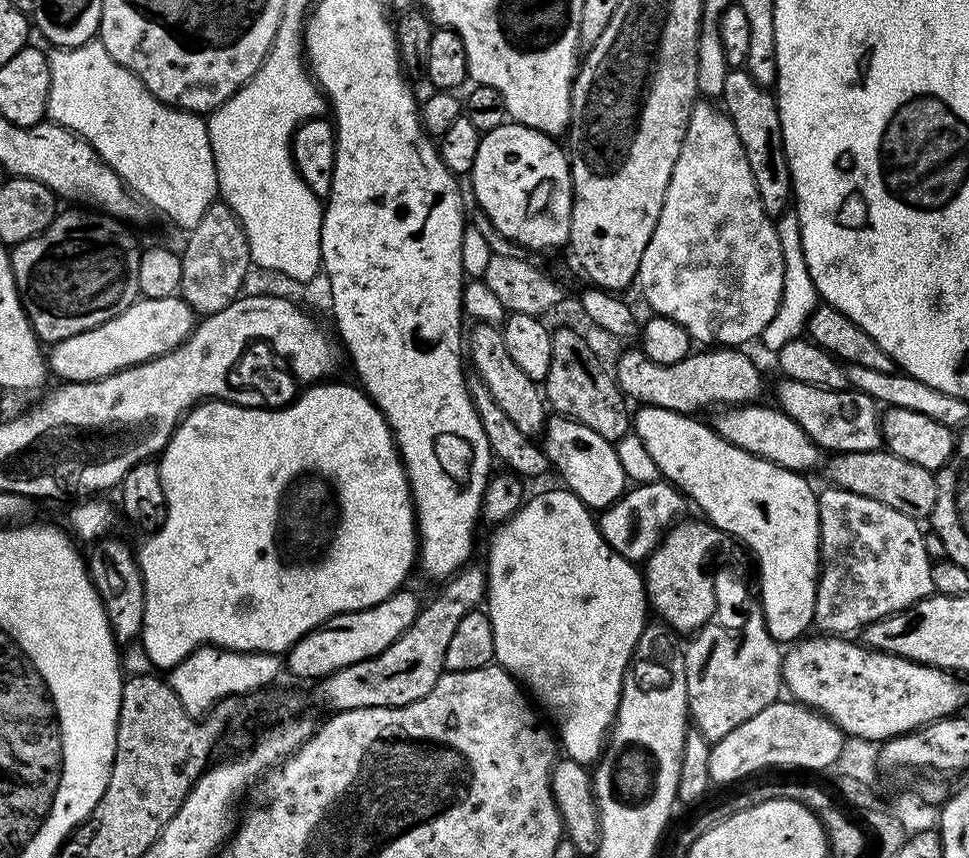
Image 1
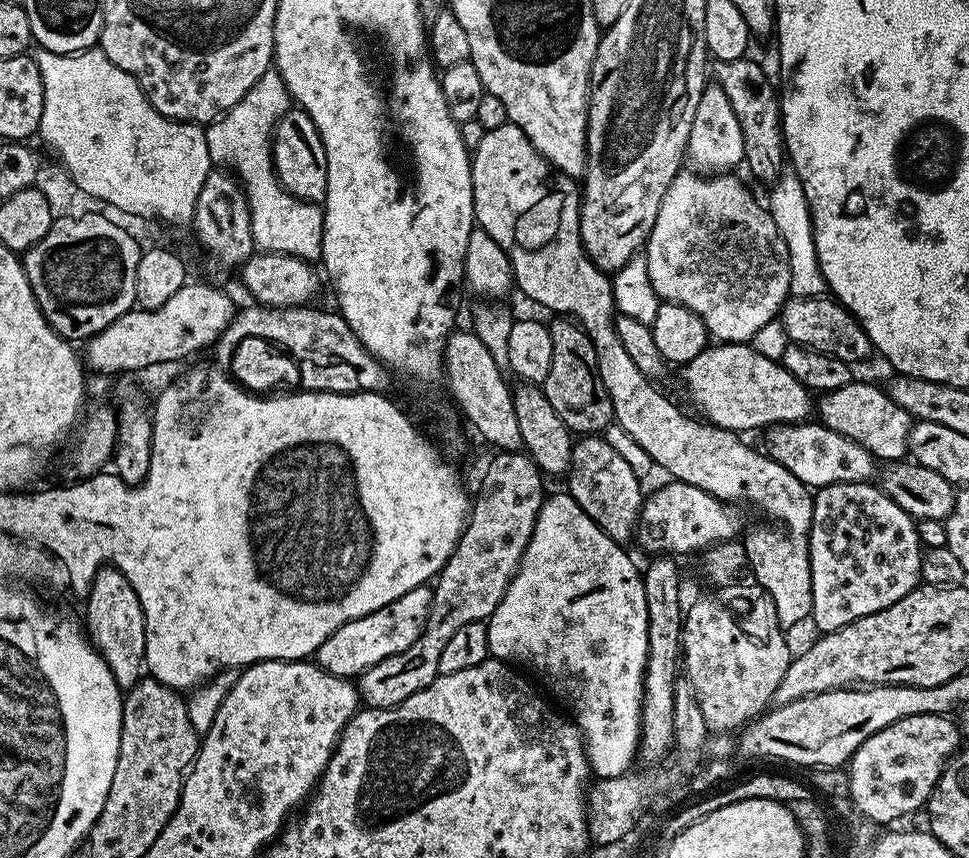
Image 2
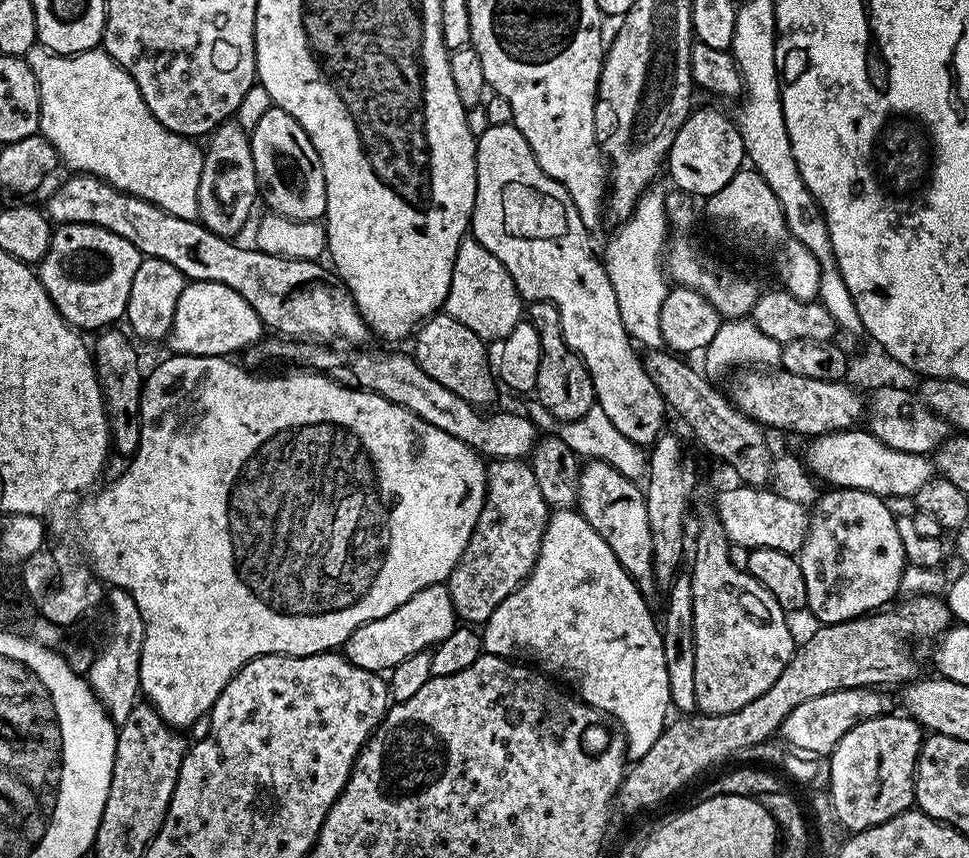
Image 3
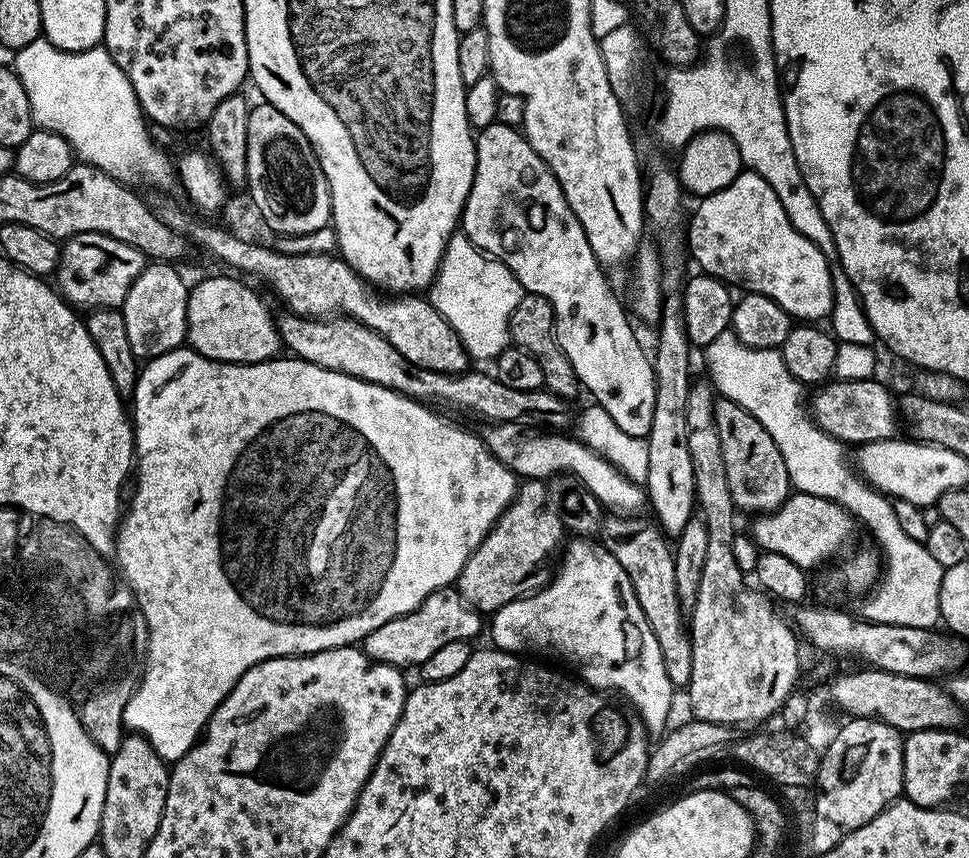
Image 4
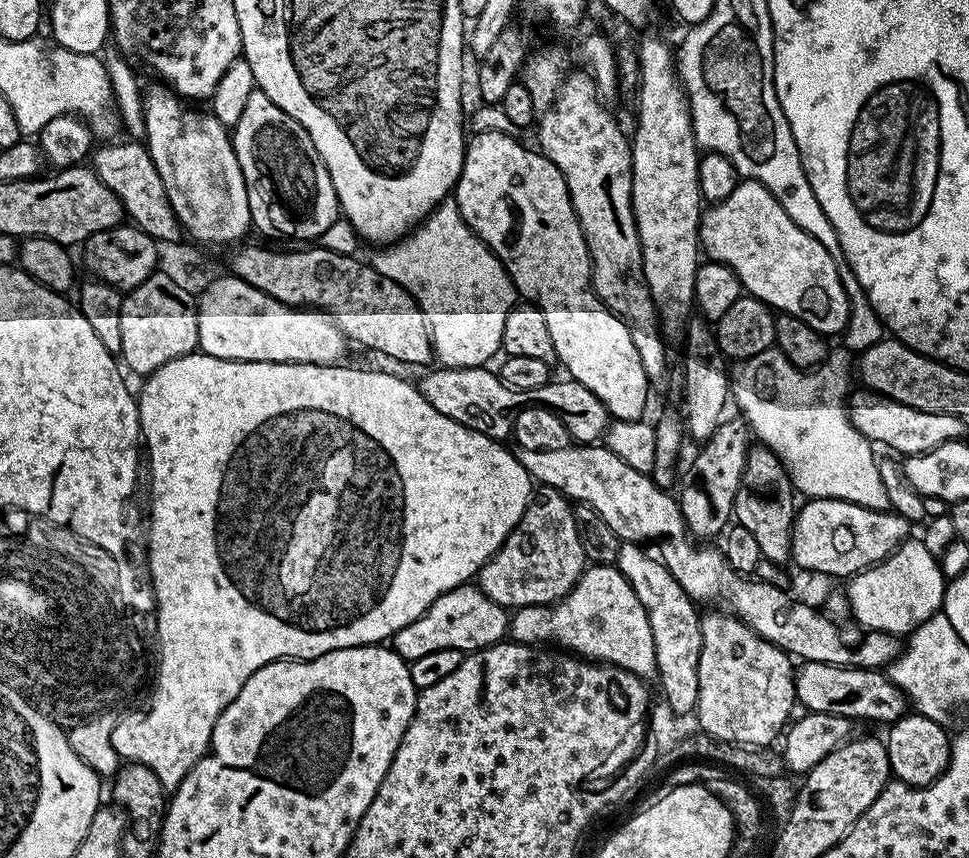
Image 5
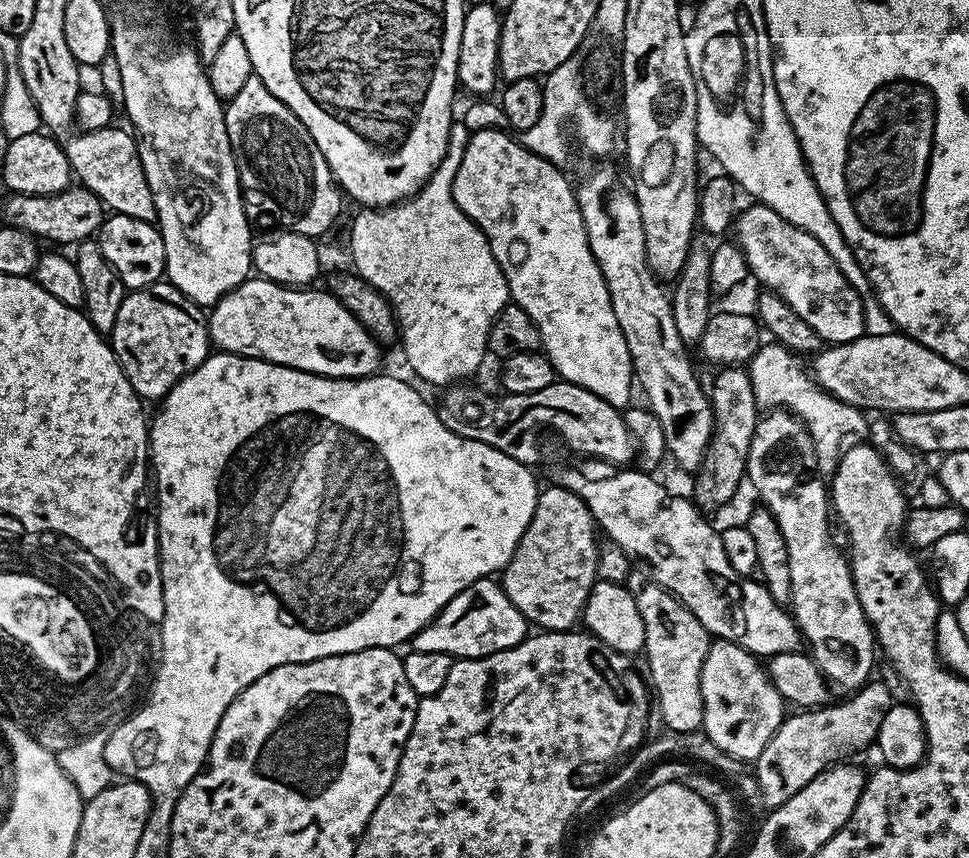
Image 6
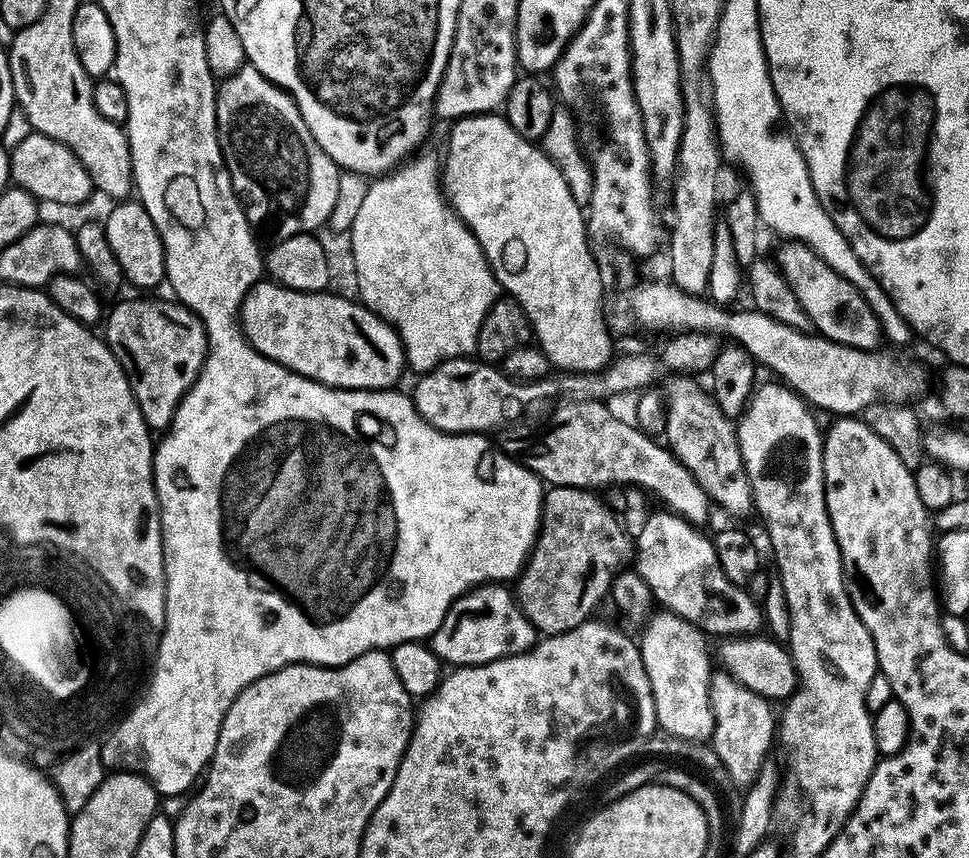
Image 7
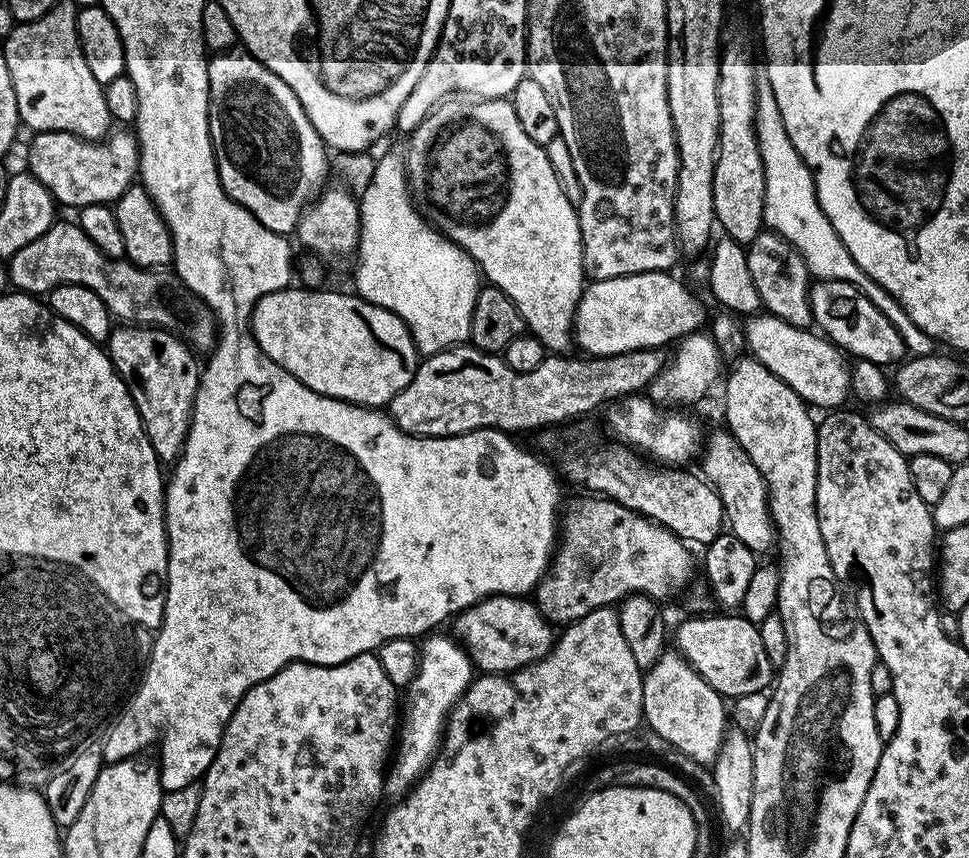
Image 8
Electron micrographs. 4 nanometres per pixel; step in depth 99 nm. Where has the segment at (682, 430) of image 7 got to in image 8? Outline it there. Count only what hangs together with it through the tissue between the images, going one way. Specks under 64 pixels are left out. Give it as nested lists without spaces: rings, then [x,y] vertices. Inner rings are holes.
[[[720,426],[717,432],[712,432],[709,436],[707,433],[699,464],[699,471],[722,502],[724,518],[731,535],[742,538],[742,542],[746,542],[746,546],[750,546],[750,550],[757,554],[763,554],[771,544],[773,547],[774,525],[768,512],[768,487],[758,466],[750,462],[750,454],[742,450],[727,427]]]

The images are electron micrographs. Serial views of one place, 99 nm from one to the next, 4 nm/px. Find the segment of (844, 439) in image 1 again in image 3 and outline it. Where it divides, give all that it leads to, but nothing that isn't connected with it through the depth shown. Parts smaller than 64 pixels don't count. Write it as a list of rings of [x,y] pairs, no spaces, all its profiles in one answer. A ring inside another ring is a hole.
[[[874,389],[866,400],[866,428],[890,450],[902,450],[906,454],[928,456],[948,441],[950,425],[943,420],[915,391],[906,389]]]

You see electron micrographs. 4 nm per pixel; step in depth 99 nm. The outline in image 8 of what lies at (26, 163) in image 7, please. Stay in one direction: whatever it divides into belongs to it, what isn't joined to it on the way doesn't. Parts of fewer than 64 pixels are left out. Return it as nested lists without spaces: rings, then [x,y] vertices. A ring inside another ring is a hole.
[[[112,130],[103,140],[84,140],[69,132],[37,132],[31,137],[28,148],[27,171],[32,173],[56,199],[57,205],[79,210],[91,204],[111,205],[119,200],[126,189],[133,187],[140,171],[140,145],[128,130]]]

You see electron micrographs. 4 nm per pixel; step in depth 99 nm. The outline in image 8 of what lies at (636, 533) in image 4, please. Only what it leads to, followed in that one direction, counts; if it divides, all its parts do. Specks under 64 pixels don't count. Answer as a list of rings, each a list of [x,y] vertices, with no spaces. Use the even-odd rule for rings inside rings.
[[[665,650],[654,662],[652,668],[644,672],[644,718],[643,723],[651,731],[657,732],[667,744],[676,749],[677,752],[686,754],[694,758],[699,764],[711,765],[726,735],[724,728],[724,704],[725,697],[714,691],[710,685],[704,681],[702,674],[698,674],[688,664],[685,656],[680,655],[676,650]]]

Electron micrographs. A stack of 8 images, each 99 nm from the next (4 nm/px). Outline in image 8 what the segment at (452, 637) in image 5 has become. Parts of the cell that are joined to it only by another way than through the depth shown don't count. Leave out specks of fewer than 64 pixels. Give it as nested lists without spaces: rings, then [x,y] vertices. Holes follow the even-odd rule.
[[[488,596],[476,604],[470,605],[455,617],[455,639],[468,651],[473,665],[484,674],[511,674],[527,664],[533,664],[542,659],[552,649],[554,643],[554,628],[549,620],[541,614],[531,599],[522,596]]]

